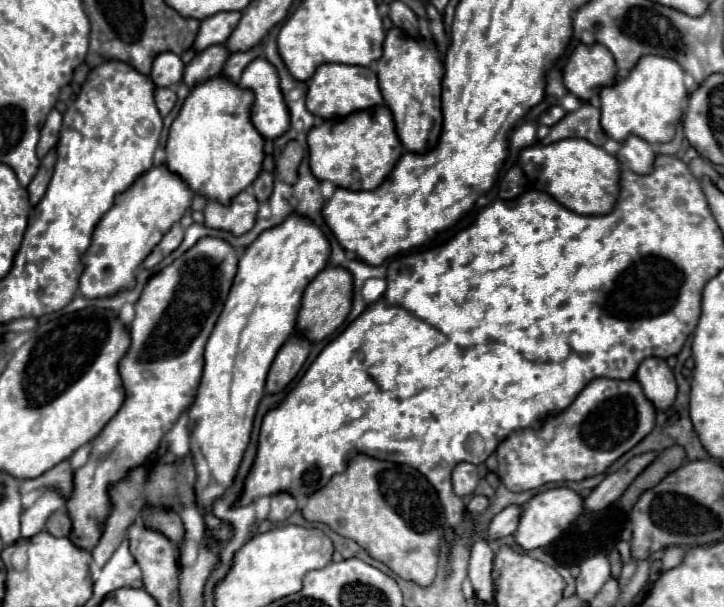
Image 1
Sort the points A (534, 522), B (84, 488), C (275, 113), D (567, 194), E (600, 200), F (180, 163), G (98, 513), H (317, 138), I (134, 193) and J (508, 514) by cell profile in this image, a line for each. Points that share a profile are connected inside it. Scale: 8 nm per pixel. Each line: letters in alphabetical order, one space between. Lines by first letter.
A
B G
C
D E
F
H
I
J

